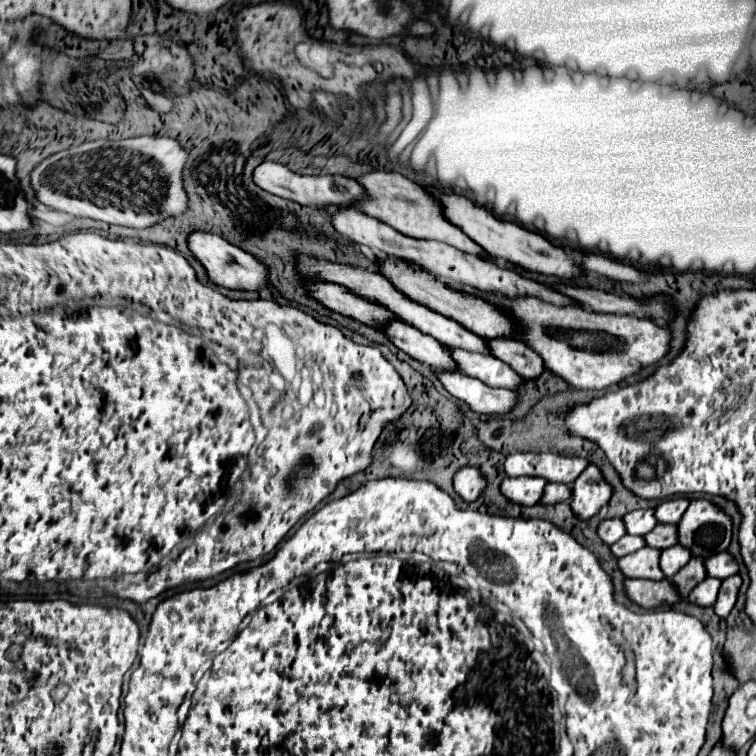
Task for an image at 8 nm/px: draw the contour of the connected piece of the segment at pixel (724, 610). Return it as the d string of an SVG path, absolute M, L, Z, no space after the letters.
M739 574L729 576L729 578L723 580L721 590L719 590L717 604L713 606L715 612L717 612L717 616L721 616L721 618L727 618L727 616L729 616L729 612L733 610L733 606L735 606L735 602L737 602L737 592L739 592L741 584L743 584L743 580L741 580Z

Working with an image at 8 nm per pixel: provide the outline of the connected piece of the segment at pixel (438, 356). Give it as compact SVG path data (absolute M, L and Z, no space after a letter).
M399 320L387 324L383 328L383 332L389 336L389 340L399 350L409 354L413 360L423 362L423 364L431 366L437 372L457 370L457 364L455 364L449 348L443 346L441 342L433 340L433 336L425 336L417 328L409 326L405 322L399 322Z

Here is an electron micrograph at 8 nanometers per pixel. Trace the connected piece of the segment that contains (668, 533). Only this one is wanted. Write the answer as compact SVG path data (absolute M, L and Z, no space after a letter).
M657 524L657 528L653 528L653 532L649 532L645 536L647 546L665 550L669 546L677 544L677 526L675 524Z

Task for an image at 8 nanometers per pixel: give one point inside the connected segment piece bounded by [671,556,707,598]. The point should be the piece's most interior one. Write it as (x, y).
(689, 576)

